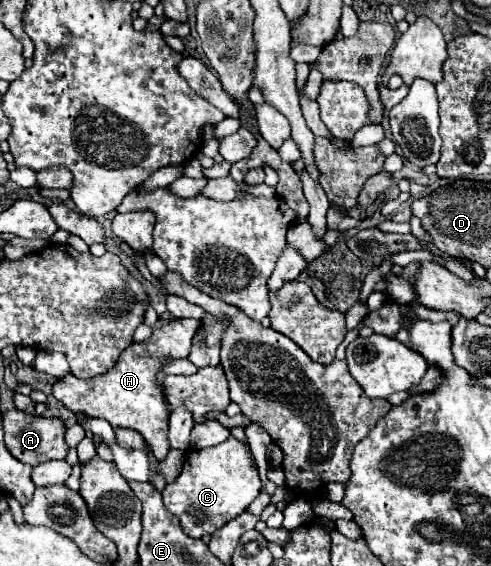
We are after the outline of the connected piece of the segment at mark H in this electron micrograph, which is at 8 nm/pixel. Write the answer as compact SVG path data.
M198 319L168 321L162 327L156 327L150 339L142 343L130 343L108 373L96 375L92 379L78 379L68 373L62 379L56 379L56 383L52 385L52 395L74 413L80 411L90 417L102 417L112 427L136 429L152 447L156 459L162 461L170 449L168 411L162 401L162 393L154 381L154 375L160 369L160 357L188 357L190 341L198 327Z

